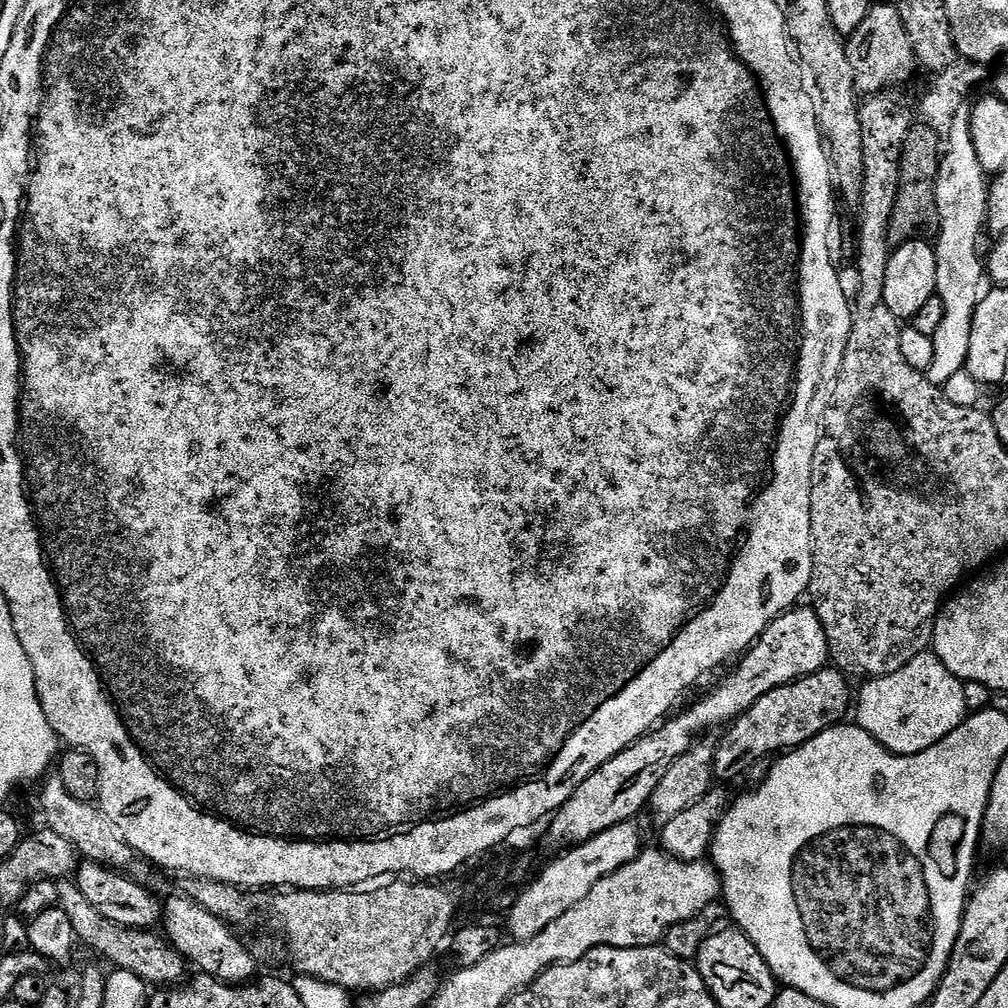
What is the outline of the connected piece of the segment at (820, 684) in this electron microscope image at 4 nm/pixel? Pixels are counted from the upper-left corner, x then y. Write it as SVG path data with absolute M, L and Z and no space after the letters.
M825 666L801 680L791 680L786 686L778 686L778 690L770 690L770 694L762 694L762 698L758 698L750 710L732 721L723 733L725 736L719 737L714 758L716 780L732 780L750 771L759 760L800 748L828 728L835 728L847 717L844 716L847 712L849 715L854 704L854 692L848 689L848 684L849 677L843 672Z

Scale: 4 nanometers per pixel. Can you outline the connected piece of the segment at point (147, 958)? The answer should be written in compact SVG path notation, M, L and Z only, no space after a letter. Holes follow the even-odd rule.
M65 878L58 883L58 907L66 910L70 917L70 926L74 926L74 934L81 945L93 948L100 956L105 956L112 963L113 969L130 974L138 974L144 983L149 986L176 986L185 979L184 968L186 961L184 955L173 948L163 935L143 928L123 928L110 918L102 918L90 901L78 890L75 879ZM156 984L156 985L155 985Z

